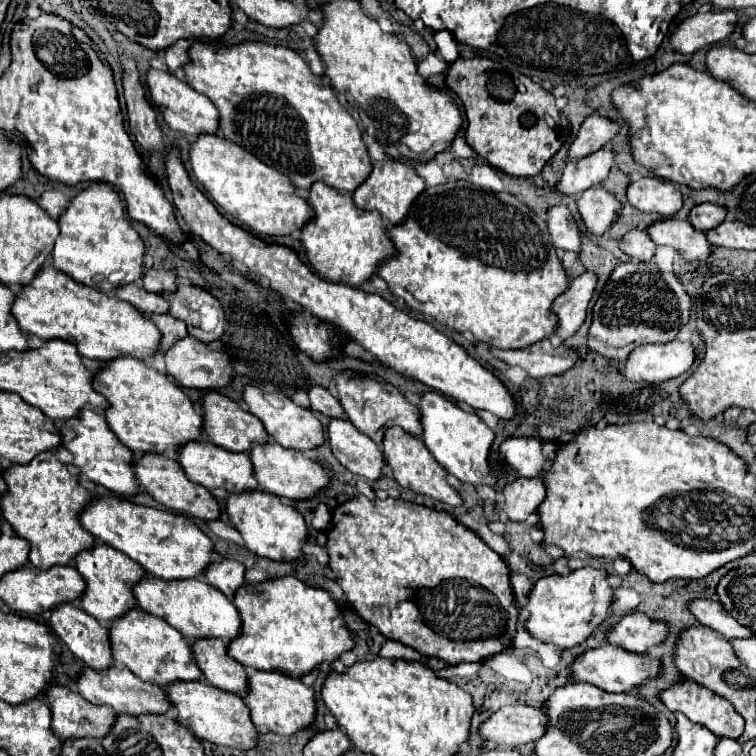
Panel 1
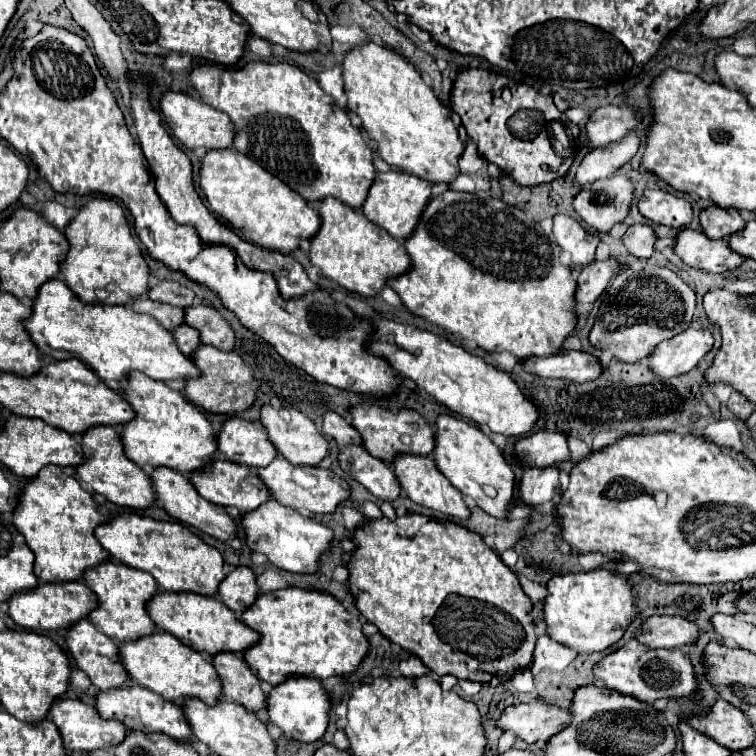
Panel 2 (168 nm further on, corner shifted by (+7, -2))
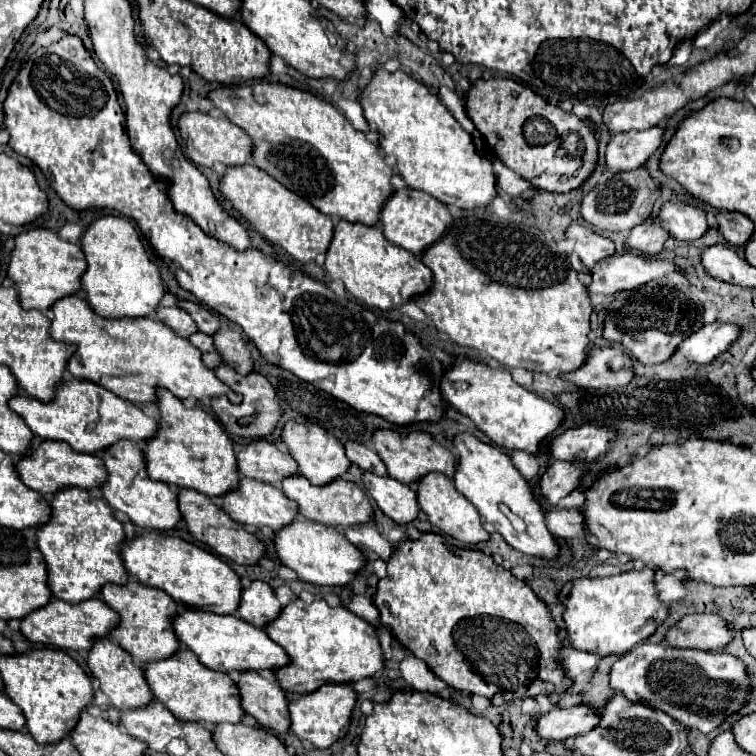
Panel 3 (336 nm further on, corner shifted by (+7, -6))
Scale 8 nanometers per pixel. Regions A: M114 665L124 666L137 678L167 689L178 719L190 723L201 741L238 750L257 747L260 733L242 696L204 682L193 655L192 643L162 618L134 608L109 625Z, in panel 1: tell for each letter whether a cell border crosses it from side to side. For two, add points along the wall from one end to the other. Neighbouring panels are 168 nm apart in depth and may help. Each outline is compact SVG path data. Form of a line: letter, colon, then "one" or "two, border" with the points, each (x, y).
A: two, border (202, 680), (177, 681), (171, 683), (167, 688)

